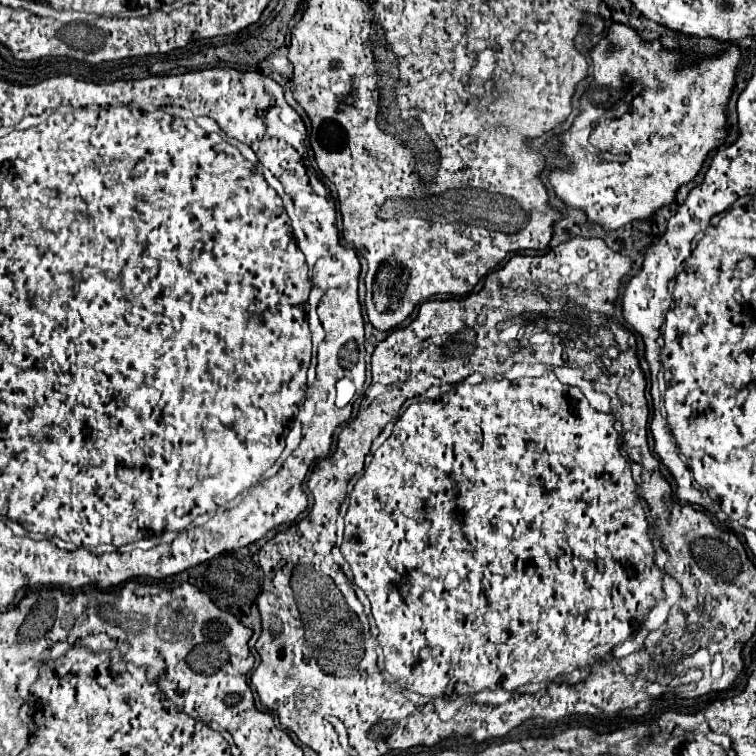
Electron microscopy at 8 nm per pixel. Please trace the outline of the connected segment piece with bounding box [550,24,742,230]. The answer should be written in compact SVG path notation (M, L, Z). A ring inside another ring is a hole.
M612 24L610 32L600 40L600 44L590 54L592 54L594 66L592 87L620 88L622 76L624 74L630 76L634 80L634 86L632 86L630 94L626 94L624 100L632 100L634 110L620 120L602 120L602 124L592 128L588 144L578 144L578 132L582 132L586 126L590 126L596 118L600 118L600 112L604 112L604 108L598 108L596 104L592 104L586 96L583 96L580 100L582 112L574 120L570 132L566 132L564 140L562 140L562 152L572 160L572 168L554 170L550 174L550 182L554 186L556 196L564 204L586 210L588 220L598 222L604 230L616 230L632 220L648 220L656 210L670 204L674 200L676 190L698 174L706 154L724 144L724 138L726 138L724 108L732 94L734 74L736 74L738 60L742 58L742 52L738 46L730 46L724 54L720 54L716 58L706 58L706 60L696 58L694 66L678 70L676 68L676 64L680 62L678 52L664 50L660 42L646 44L640 40L640 36L632 28L628 28L624 24ZM596 148L602 152L610 152L610 154L626 154L628 160L626 162L606 162L606 160L594 158Z

